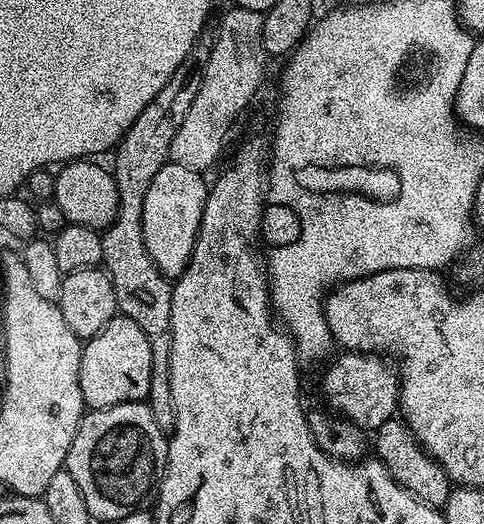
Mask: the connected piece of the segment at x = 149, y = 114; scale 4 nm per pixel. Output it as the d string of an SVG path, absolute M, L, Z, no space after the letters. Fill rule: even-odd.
M208 35L198 36L189 53L182 56L175 74L171 74L165 85L159 88L155 95L149 97L141 109L139 118L135 118L133 125L125 131L121 143L116 145L117 157L114 158L113 164L111 163L111 171L115 178L115 186L119 190L119 206L113 223L100 233L103 268L113 283L118 313L131 318L131 322L135 322L135 326L139 326L149 339L153 373L147 403L155 422L166 434L172 433L177 426L169 381L171 366L169 327L173 289L167 277L155 266L151 254L147 254L147 246L143 242L143 198L147 198L147 190L151 190L151 178L155 178L155 174L159 174L159 170L169 160L171 142L175 134L179 134L179 126L183 126L183 118L187 118L191 102L195 102L195 94L199 94L199 86L203 86L212 49L213 42Z

